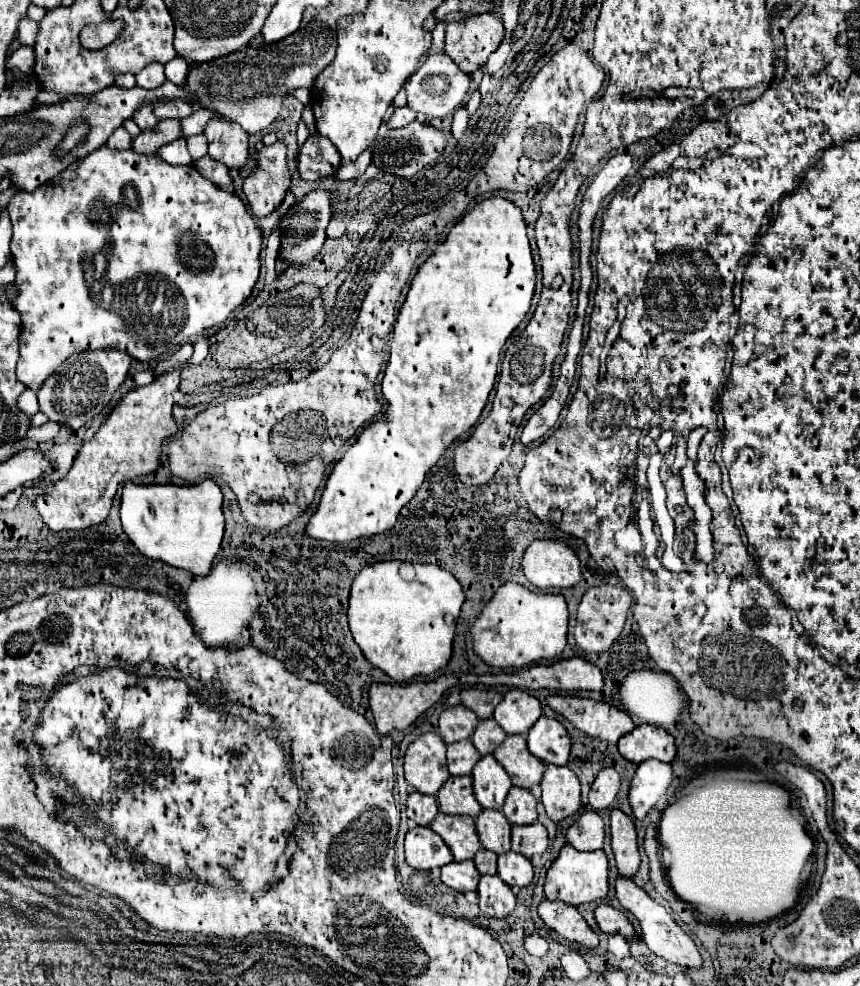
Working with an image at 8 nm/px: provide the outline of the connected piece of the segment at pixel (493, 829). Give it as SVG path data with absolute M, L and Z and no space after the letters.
M482 809L476 819L476 831L484 849L490 849L498 855L510 851L510 823L502 811Z

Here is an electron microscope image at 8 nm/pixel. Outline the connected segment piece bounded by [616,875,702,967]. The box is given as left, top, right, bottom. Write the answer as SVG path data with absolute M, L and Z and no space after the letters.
M618 875L618 879L616 879L616 897L618 897L620 905L624 909L628 909L630 913L634 913L636 919L640 921L642 933L644 933L644 941L646 941L646 945L650 947L652 953L656 953L658 957L664 957L670 963L678 963L678 965L684 965L684 967L700 967L702 965L702 957L700 957L694 941L680 929L680 925L672 919L672 915L666 911L666 907L656 903L630 877Z

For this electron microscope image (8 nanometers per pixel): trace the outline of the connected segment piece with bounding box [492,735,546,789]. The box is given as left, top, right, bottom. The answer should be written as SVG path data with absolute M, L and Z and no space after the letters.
M508 735L492 755L506 769L516 787L530 789L538 785L546 769L546 765L528 751L526 735Z

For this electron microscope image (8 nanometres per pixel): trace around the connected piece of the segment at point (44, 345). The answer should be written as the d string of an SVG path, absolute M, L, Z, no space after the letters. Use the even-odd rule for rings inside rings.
M102 145L92 153L88 153L86 157L68 165L58 177L52 177L36 191L20 191L18 195L14 195L10 201L10 219L14 225L12 261L16 265L16 287L18 287L18 297L14 299L12 305L22 315L18 379L34 393L44 385L44 381L50 375L54 375L54 371L58 369L58 365L62 365L62 361L66 361L66 357L74 353L82 353L86 349L118 349L138 361L162 359L166 357L166 353L174 353L180 345L186 343L190 335L198 335L206 329L222 325L228 319L228 315L250 297L260 275L262 229L256 223L256 219L252 219L252 215L248 213L244 201L230 191L218 189L218 185L202 177L194 169L194 165L176 167L162 161L158 155L116 151ZM182 249L188 249L188 265L182 259Z

